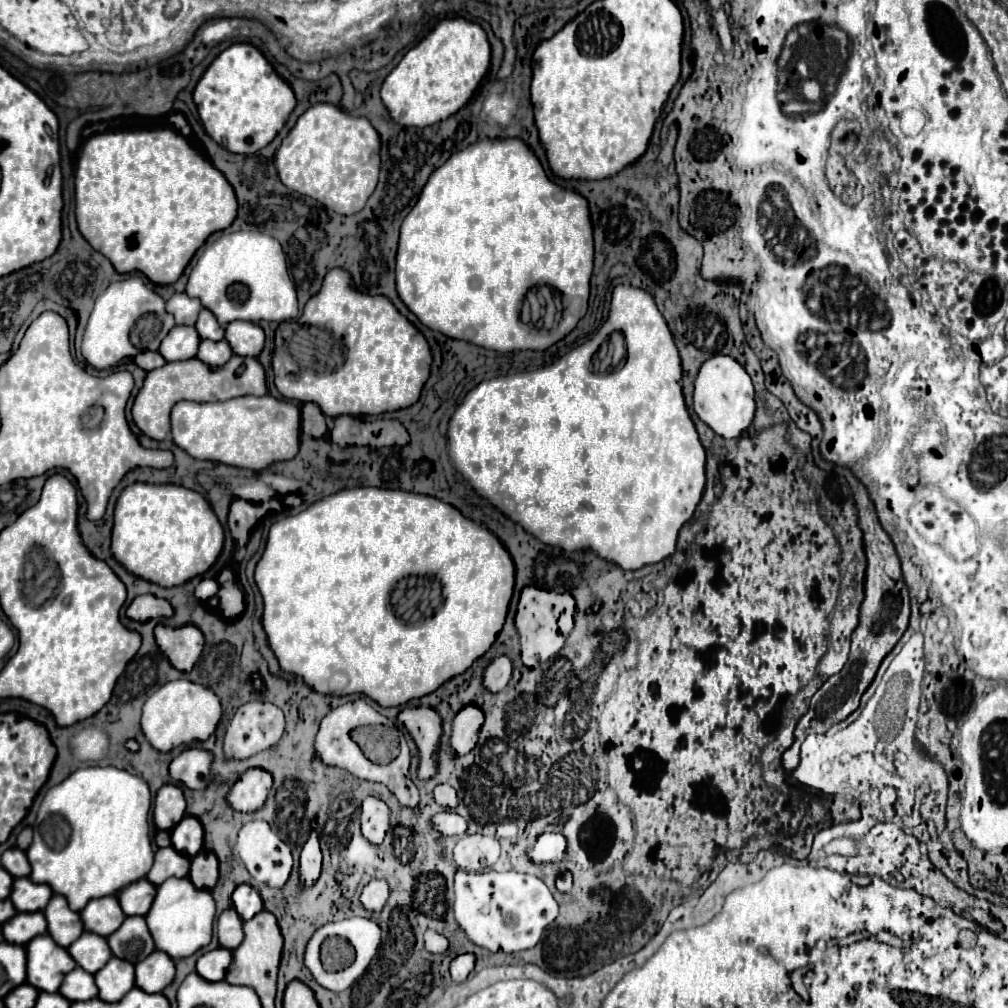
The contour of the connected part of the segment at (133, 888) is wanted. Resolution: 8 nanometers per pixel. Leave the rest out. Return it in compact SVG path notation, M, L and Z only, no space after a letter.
M142 878L142 880L126 886L118 894L118 900L120 900L120 906L126 916L144 916L150 910L154 896L156 896L156 886L150 884L150 880Z

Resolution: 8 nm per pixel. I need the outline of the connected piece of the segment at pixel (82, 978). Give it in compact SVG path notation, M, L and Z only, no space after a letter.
M76 966L74 972L70 972L70 976L66 976L66 980L62 982L60 994L64 998L68 998L70 1002L96 998L98 996L98 986L94 982L94 974Z

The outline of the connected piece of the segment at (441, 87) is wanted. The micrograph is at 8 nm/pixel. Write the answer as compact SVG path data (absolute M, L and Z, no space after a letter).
M444 18L418 46L410 48L382 84L382 100L402 126L430 126L446 120L474 97L487 76L491 47L484 28L466 18Z

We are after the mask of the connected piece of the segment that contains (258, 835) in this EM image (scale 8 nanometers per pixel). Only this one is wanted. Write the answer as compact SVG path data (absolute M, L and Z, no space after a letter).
M246 822L238 834L236 850L248 872L268 886L280 888L286 884L292 862L282 860L282 840L272 832L268 822Z

